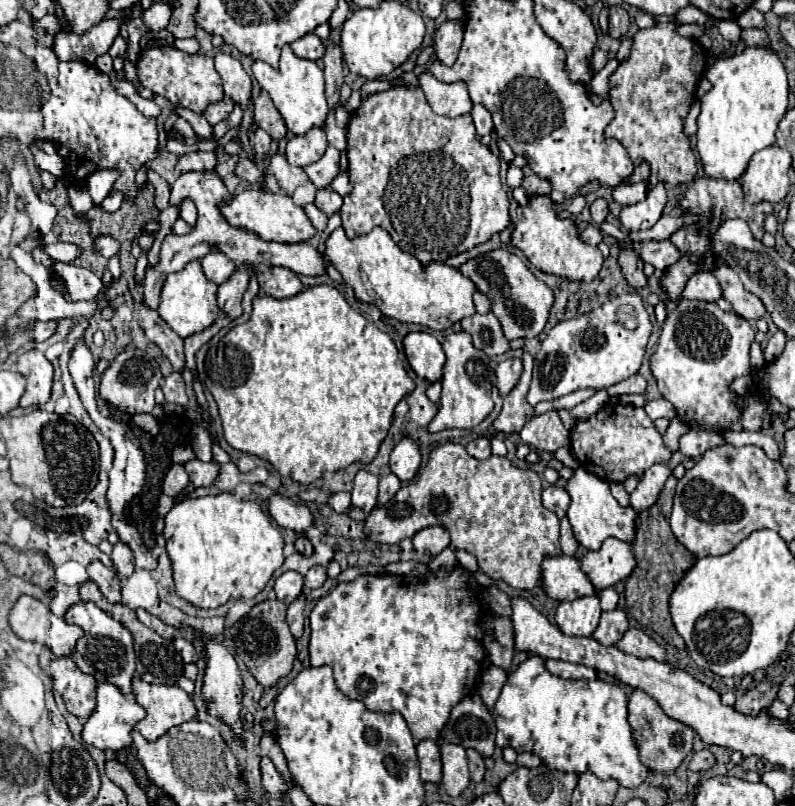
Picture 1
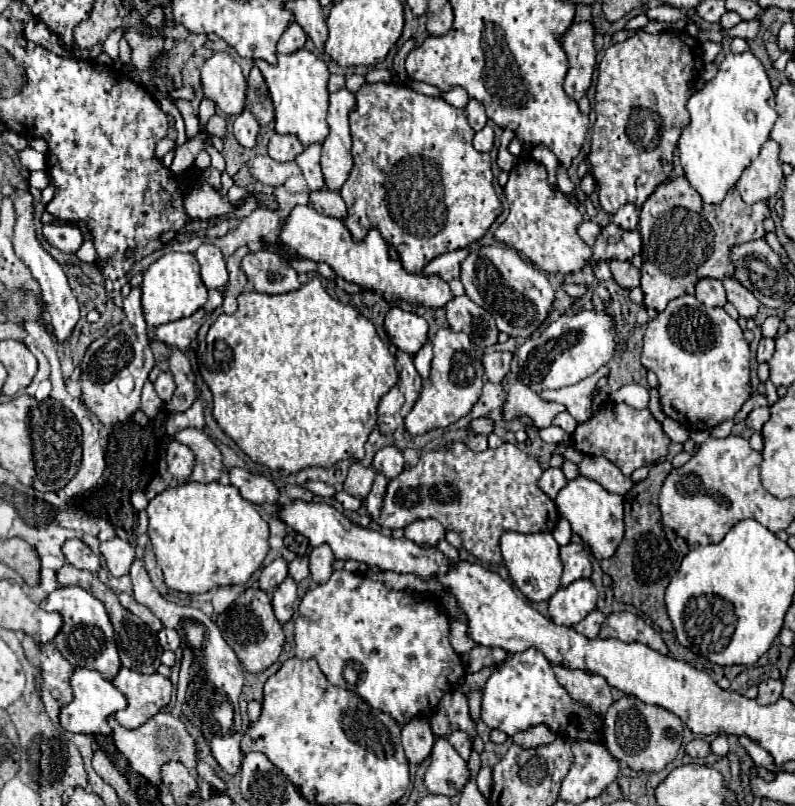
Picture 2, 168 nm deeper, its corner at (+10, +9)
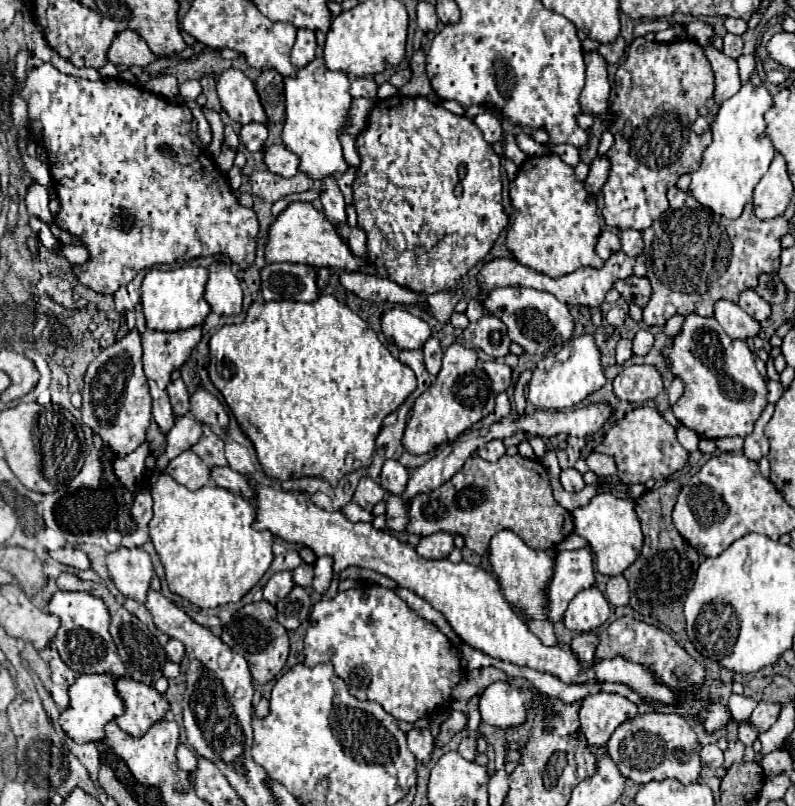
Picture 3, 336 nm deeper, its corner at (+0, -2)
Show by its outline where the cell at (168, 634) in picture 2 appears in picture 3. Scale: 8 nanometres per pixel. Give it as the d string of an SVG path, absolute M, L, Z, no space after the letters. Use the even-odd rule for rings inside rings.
M170 638L170 640L168 640L168 644L164 646L164 650L166 650L168 658L170 658L172 662L176 662L176 664L180 664L180 660L184 658L184 644L182 644L180 640Z

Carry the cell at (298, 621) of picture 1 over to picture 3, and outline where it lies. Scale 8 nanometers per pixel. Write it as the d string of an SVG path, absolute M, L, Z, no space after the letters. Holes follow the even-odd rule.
M294 586L286 598L282 598L276 604L276 620L286 628L286 630L296 630L310 614L310 598L302 586Z

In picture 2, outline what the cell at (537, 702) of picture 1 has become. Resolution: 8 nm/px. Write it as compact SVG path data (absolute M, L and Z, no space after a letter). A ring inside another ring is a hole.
M536 649L514 653L502 667L498 667L482 689L482 713L480 719L490 729L500 729L506 735L528 731L536 725L548 725L550 731L560 733L568 739L582 739L602 743L604 719L596 715L584 703L578 703L566 695L566 689L558 683L550 661Z

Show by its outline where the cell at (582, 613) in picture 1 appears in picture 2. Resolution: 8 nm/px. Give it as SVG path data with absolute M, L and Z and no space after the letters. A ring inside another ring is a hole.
M578 579L568 587L560 587L550 597L550 619L556 625L574 627L590 611L596 609L596 589L590 579Z

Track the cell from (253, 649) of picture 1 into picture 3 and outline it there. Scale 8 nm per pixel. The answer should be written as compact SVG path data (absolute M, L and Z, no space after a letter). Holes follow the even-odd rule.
M260 600L254 604L246 604L232 616L232 622L228 622L220 634L220 640L230 650L234 650L236 654L240 654L248 660L250 674L258 684L266 684L266 682L274 680L274 676L284 668L288 650L290 650L286 628L280 622L276 622L274 618L276 618L276 608L270 602Z

